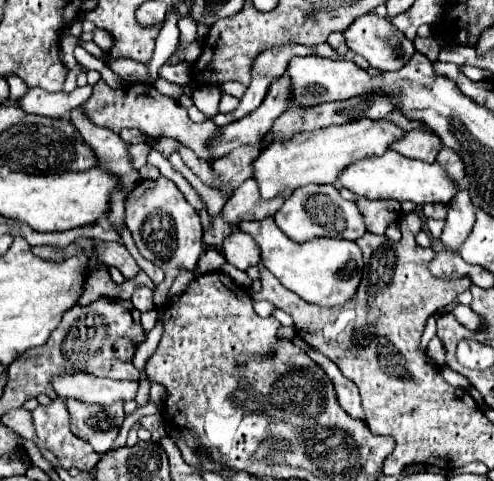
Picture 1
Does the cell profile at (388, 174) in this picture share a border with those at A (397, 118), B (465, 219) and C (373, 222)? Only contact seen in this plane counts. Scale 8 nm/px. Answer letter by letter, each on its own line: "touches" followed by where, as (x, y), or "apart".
A: apart
B: touches (454, 195)
C: touches (366, 197)

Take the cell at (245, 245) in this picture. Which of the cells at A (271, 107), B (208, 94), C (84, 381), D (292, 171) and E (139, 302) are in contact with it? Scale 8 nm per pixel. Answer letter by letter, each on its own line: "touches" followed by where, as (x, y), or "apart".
A: apart
B: apart
C: apart
D: apart
E: apart

